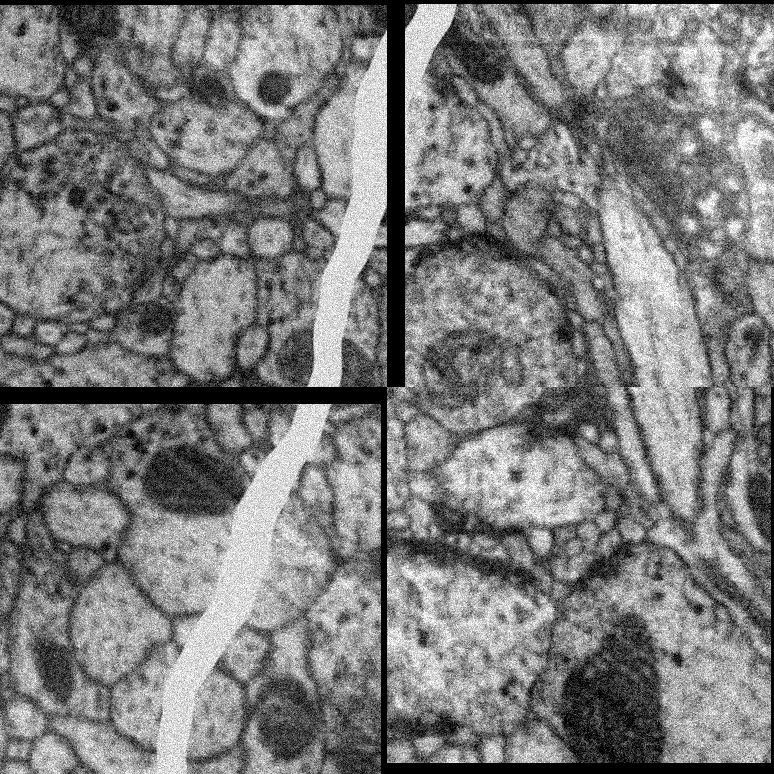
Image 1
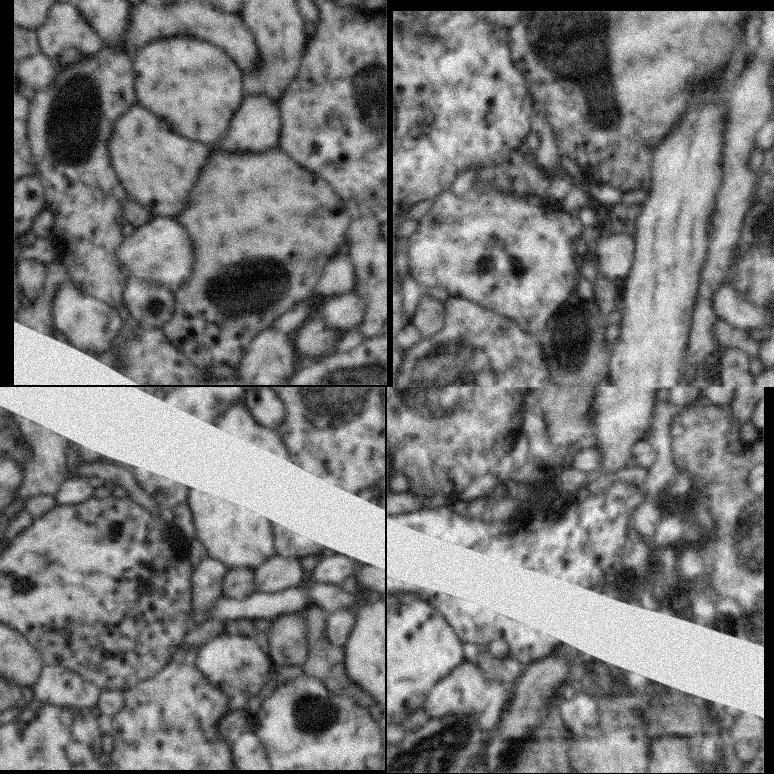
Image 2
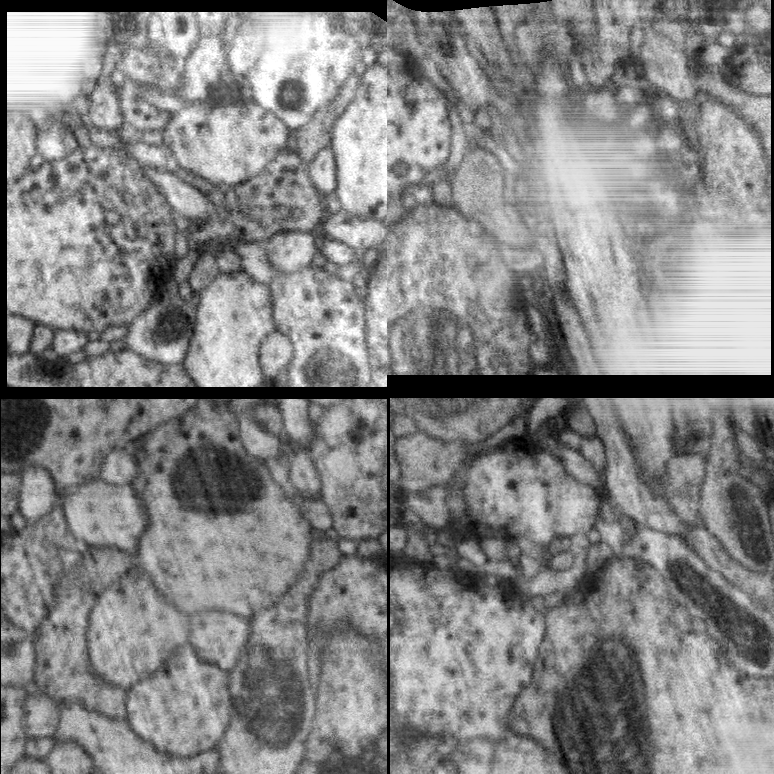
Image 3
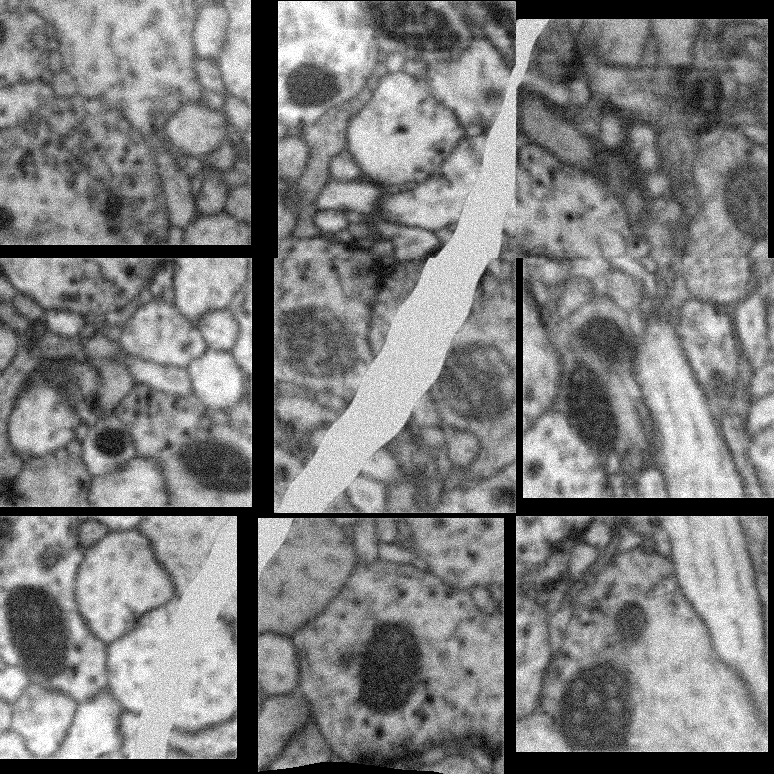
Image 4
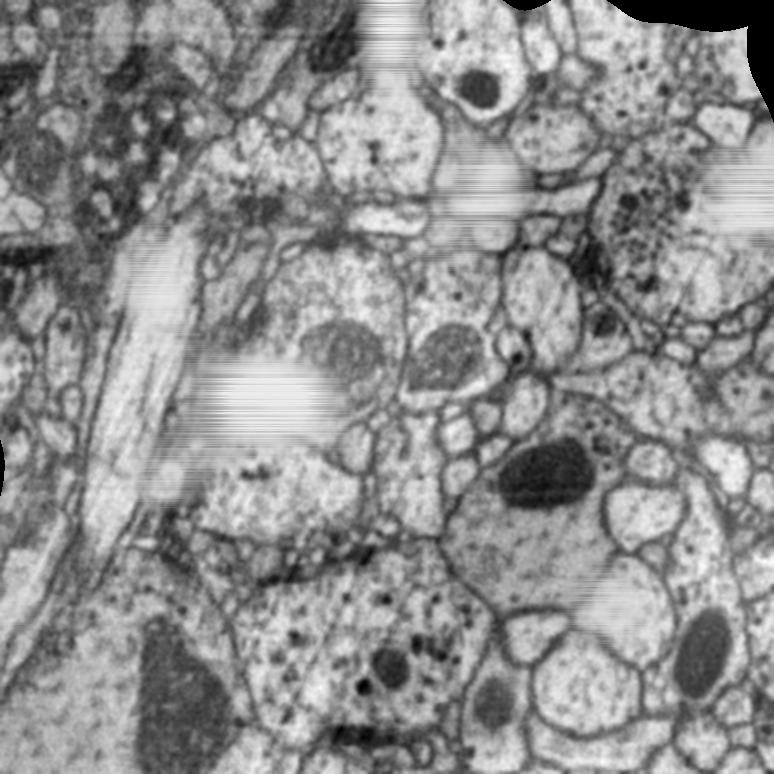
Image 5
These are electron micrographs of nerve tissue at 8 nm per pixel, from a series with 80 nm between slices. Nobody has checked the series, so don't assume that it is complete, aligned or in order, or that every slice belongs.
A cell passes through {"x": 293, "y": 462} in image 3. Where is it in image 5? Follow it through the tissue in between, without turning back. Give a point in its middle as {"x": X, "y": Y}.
{"x": 458, "y": 474}

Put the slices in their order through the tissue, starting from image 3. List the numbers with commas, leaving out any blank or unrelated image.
3, 1, 5, 2, 4

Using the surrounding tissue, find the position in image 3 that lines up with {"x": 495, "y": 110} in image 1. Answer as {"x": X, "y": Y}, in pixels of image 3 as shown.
{"x": 455, "y": 89}

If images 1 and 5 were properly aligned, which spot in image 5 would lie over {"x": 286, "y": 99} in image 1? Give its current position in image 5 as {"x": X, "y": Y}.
{"x": 473, "y": 99}

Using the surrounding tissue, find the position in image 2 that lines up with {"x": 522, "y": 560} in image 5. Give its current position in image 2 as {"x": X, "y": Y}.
{"x": 257, "y": 208}

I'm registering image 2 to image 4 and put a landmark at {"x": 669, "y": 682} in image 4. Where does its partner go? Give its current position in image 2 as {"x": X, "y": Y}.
{"x": 638, "y": 48}

